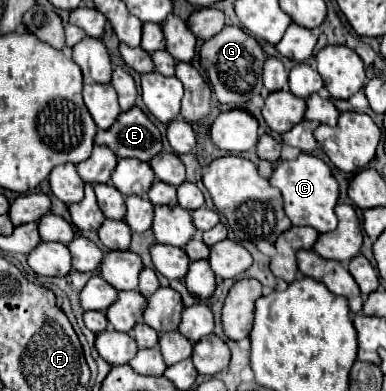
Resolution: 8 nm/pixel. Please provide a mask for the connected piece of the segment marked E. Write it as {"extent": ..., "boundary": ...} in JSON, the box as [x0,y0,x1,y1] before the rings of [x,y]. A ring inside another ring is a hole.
{"extent":[94,107,162,161],"boundary":[[[140,107],[120,113],[110,129],[96,133],[94,141],[110,147],[120,159],[134,157],[150,161],[162,151],[162,135]]]}

